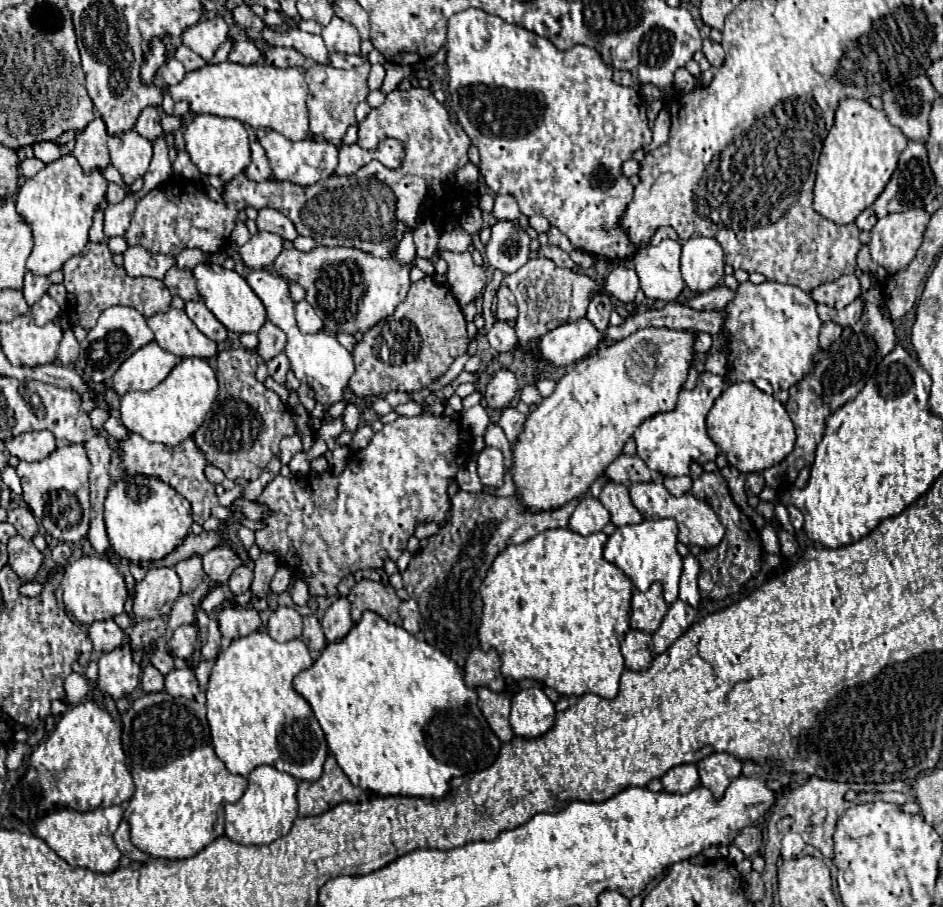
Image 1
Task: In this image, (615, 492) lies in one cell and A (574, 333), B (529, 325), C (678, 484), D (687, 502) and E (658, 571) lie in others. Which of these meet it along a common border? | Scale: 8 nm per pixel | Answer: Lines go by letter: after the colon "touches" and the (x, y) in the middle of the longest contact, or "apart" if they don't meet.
A: apart
B: apart
C: apart
D: touches (635, 505)
E: touches (631, 523)

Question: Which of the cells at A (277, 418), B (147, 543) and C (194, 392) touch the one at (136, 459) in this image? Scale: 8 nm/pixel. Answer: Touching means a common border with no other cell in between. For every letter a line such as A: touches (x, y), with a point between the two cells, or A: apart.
A: touches (201, 449)
B: touches (167, 485)
C: touches (158, 442)

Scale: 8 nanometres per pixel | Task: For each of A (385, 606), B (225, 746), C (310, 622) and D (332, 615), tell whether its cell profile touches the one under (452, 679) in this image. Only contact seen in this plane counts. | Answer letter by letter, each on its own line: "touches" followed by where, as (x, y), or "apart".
A: touches (379, 615)
B: touches (310, 705)
C: touches (322, 649)
D: touches (344, 637)

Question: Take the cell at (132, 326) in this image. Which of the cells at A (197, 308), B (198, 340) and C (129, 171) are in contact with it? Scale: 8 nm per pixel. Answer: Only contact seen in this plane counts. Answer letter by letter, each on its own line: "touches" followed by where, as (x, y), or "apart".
A: apart
B: touches (151, 329)
C: apart

